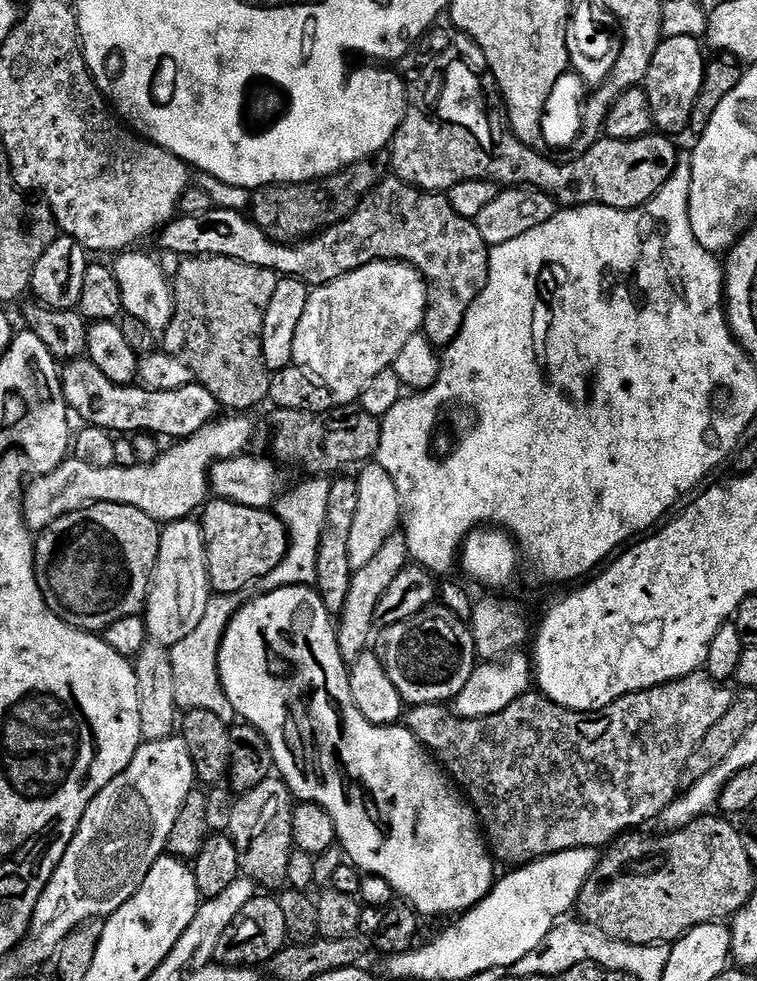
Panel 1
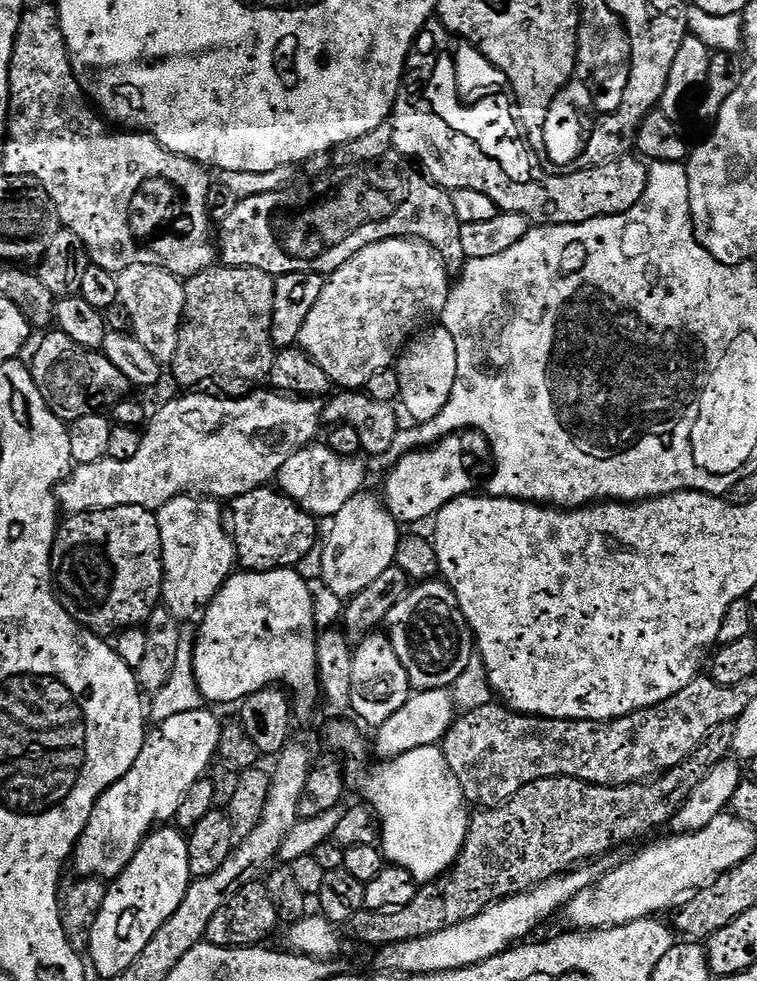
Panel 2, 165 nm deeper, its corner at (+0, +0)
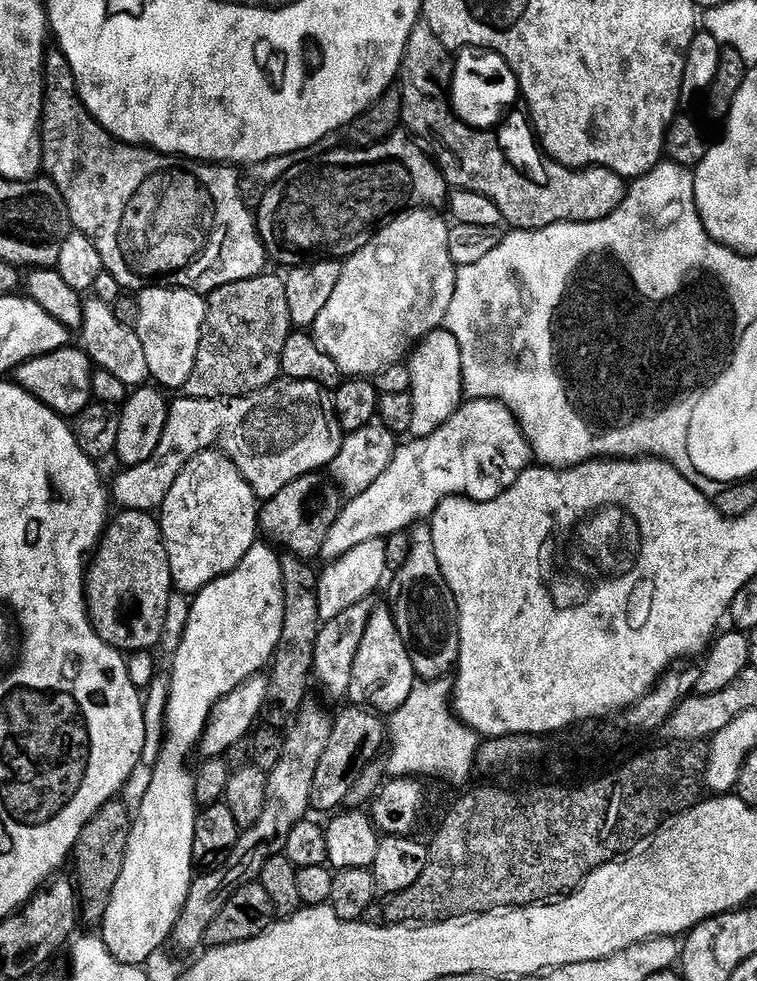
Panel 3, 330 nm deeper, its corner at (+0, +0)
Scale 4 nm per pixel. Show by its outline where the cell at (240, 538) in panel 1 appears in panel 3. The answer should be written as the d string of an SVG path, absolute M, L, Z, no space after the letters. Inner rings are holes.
M313 474L290 482L272 500L263 501L258 512L258 528L273 545L287 550L293 556L314 558L320 556L320 547L330 534L330 526L340 517L342 493L327 475Z

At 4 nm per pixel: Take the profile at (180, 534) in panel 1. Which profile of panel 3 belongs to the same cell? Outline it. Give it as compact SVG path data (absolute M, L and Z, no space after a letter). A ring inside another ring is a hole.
M207 450L190 458L177 476L164 503L158 509L160 529L164 535L166 554L170 562L170 574L177 593L201 592L219 576L233 572L246 558L246 554L258 543L258 499L232 459L220 450Z

